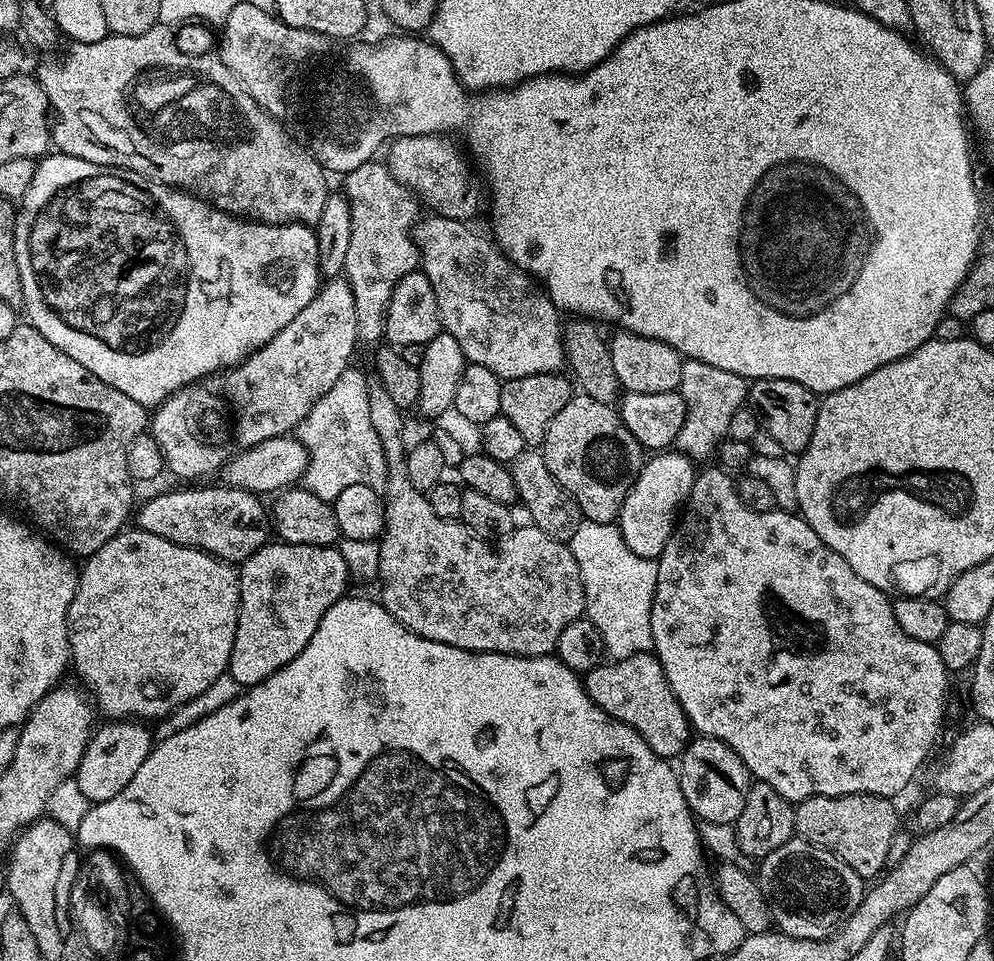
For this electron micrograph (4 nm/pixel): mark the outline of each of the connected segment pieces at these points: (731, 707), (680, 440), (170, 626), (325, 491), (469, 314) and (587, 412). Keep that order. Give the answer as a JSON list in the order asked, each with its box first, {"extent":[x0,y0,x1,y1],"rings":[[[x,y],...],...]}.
[{"extent":[650,466,949,802],"rings":[[[719,466],[708,468],[705,472],[703,469],[696,477],[692,492],[688,495],[686,507],[683,509],[676,527],[672,530],[672,537],[666,542],[662,554],[656,560],[656,566],[657,588],[653,596],[652,614],[650,616],[654,655],[660,659],[666,680],[670,682],[670,688],[674,690],[674,696],[678,698],[693,733],[718,738],[722,742],[726,742],[726,746],[730,746],[730,750],[734,750],[734,754],[738,754],[738,758],[742,758],[742,762],[748,767],[749,776],[772,786],[782,798],[791,802],[799,802],[815,796],[845,796],[859,792],[896,798],[896,795],[915,778],[916,771],[923,766],[924,759],[931,754],[932,747],[935,746],[936,739],[940,736],[940,727],[944,724],[944,707],[948,704],[949,670],[942,662],[935,644],[918,642],[918,638],[910,638],[910,634],[906,634],[906,630],[902,630],[902,626],[898,626],[893,601],[891,599],[888,601],[889,593],[885,589],[870,586],[870,582],[866,582],[866,578],[858,578],[858,574],[854,574],[854,570],[850,570],[850,566],[846,566],[844,559],[834,550],[830,550],[830,546],[826,546],[826,542],[822,542],[822,538],[818,538],[818,534],[814,534],[814,530],[804,521],[803,516],[779,510],[756,512],[753,508],[747,508],[746,505],[740,503],[740,493],[736,491],[733,477],[729,473]]]},{"extent":[675,359,749,462],"rings":[[[685,359],[678,391],[688,409],[686,422],[682,422],[682,430],[678,430],[675,451],[683,452],[693,462],[701,462],[711,452],[713,455],[719,449],[721,440],[727,437],[734,414],[738,414],[738,410],[745,407],[749,387],[749,381],[738,374],[730,374],[730,370],[710,366],[710,362]]]},{"extent":[68,530,240,722],"rings":[[[139,530],[121,531],[120,535],[110,538],[106,546],[102,546],[93,556],[83,561],[76,581],[76,593],[74,602],[70,602],[68,611],[68,647],[70,649],[70,664],[80,675],[79,683],[90,693],[95,707],[105,712],[105,717],[112,720],[138,720],[141,722],[159,721],[176,708],[181,708],[186,702],[196,700],[214,682],[214,678],[225,675],[228,671],[230,654],[234,650],[234,634],[238,626],[238,614],[240,613],[240,578],[237,569],[203,552],[197,548],[187,548],[181,544],[170,542],[166,538],[158,538],[158,534],[141,532]]]},{"extent":[294,366,386,502],"rings":[[[349,366],[330,390],[314,402],[314,406],[306,414],[306,418],[300,421],[300,425],[294,430],[295,439],[304,446],[306,453],[306,467],[302,477],[303,487],[308,488],[310,494],[318,494],[318,498],[329,502],[338,498],[346,486],[370,486],[380,490],[384,487],[386,469],[384,467],[384,451],[378,434],[374,432],[374,425],[370,422],[370,402],[366,402],[366,390],[368,381],[365,373],[360,373],[356,366]]]},{"extent":[414,214,565,382],"rings":[[[428,214],[417,223],[414,229],[414,239],[417,249],[420,253],[420,264],[422,271],[426,274],[426,278],[430,280],[430,286],[434,286],[434,294],[438,298],[438,314],[440,315],[440,326],[443,331],[449,332],[454,338],[454,342],[458,342],[458,346],[464,354],[465,361],[468,364],[477,364],[478,366],[486,366],[486,370],[490,370],[502,382],[505,380],[513,380],[514,378],[530,378],[530,374],[550,374],[551,372],[560,372],[565,367],[565,351],[564,351],[564,329],[562,327],[561,313],[555,304],[552,303],[552,297],[547,291],[539,292],[532,285],[533,277],[523,272],[514,261],[508,256],[503,256],[501,245],[495,239],[483,236],[480,232],[471,232],[467,223],[459,220],[451,220],[439,214]]]},{"extent":[542,394,646,524],"rings":[[[581,394],[572,395],[570,402],[558,410],[544,435],[542,451],[546,466],[550,466],[550,474],[554,474],[554,478],[558,478],[560,485],[578,502],[581,517],[606,524],[613,523],[619,517],[626,496],[644,469],[646,459],[646,449],[640,445],[638,438],[634,438],[634,434],[630,434],[630,430],[626,430],[619,411],[613,405]]]}]

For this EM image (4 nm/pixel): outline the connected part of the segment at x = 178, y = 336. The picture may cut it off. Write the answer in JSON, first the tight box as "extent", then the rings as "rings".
{"extent":[14,154,322,410],"rings":[[[63,154],[45,155],[36,165],[34,182],[30,182],[30,190],[26,190],[23,200],[19,201],[18,204],[14,254],[18,258],[18,274],[22,282],[22,294],[24,295],[22,308],[23,311],[28,311],[29,317],[27,316],[27,319],[32,327],[38,330],[38,334],[42,334],[46,338],[46,342],[58,346],[58,350],[62,350],[67,356],[74,358],[74,362],[82,362],[82,366],[86,366],[86,370],[90,370],[90,374],[102,378],[102,382],[114,386],[114,390],[122,390],[122,394],[126,394],[126,398],[134,398],[134,402],[138,402],[145,410],[155,409],[171,392],[177,392],[179,388],[185,388],[188,384],[201,380],[203,376],[212,376],[215,372],[222,372],[224,369],[232,368],[235,364],[245,360],[251,352],[256,351],[266,342],[270,342],[270,338],[274,338],[274,334],[278,334],[278,330],[282,330],[286,326],[286,322],[291,322],[294,319],[294,314],[306,310],[306,306],[320,291],[322,283],[316,234],[307,224],[261,224],[255,220],[245,220],[238,216],[231,216],[230,213],[223,212],[221,208],[213,208],[212,205],[198,199],[196,196],[178,188],[170,188],[166,184],[159,184],[158,181],[146,178],[137,172],[131,172],[125,168],[102,166],[94,162],[86,162],[77,156]]]}

